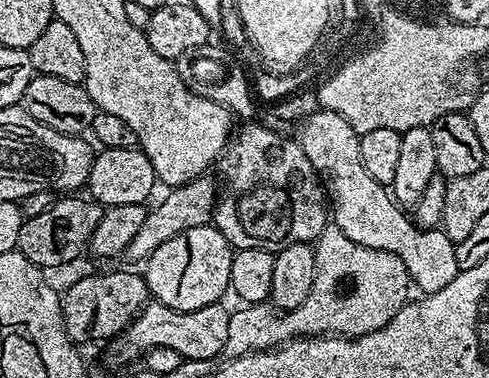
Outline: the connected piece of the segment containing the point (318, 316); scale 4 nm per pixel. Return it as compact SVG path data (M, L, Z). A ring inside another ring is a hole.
M333 222L326 223L325 229L319 234L315 241L315 282L311 282L311 294L300 306L286 308L284 310L273 307L272 303L246 304L234 307L229 314L227 322L227 346L224 355L232 358L235 356L245 356L248 352L267 352L270 348L280 348L289 340L296 340L299 336L362 336L371 334L403 306L410 303L409 288L411 281L406 266L393 253L387 250L368 249L356 242L351 242L341 229L337 228Z

